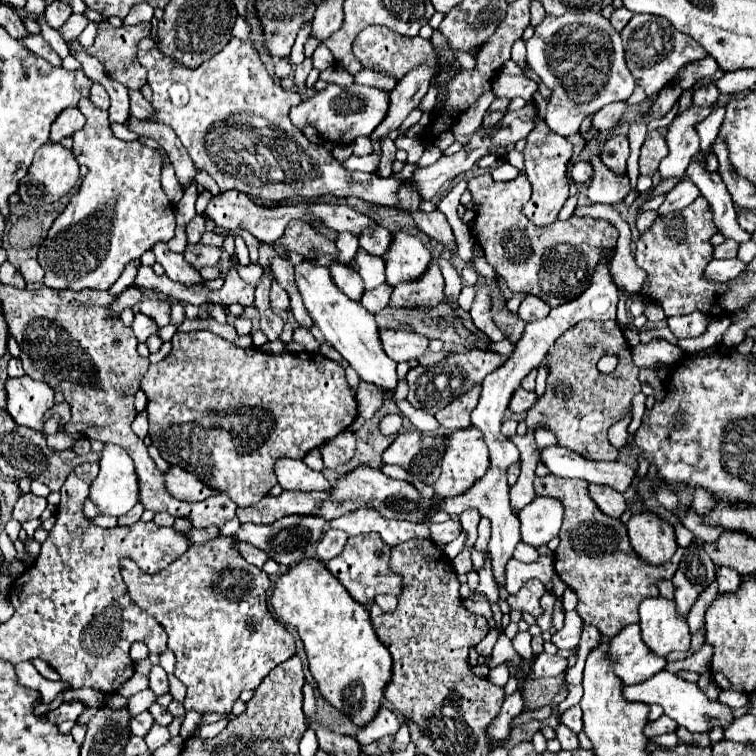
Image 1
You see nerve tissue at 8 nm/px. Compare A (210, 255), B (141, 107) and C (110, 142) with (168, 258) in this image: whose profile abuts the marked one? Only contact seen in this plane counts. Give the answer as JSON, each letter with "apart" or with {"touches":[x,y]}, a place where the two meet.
{"A":{"touches":[190,263]},"B":"apart","C":{"touches":[158,241]}}

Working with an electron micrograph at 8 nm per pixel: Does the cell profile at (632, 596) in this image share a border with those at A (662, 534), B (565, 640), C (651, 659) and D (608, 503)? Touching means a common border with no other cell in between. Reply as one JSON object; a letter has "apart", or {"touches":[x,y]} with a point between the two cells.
{"A":{"touches":[641,557]},"B":{"touches":[579,616]},"C":{"touches":[622,629]},"D":{"touches":[598,506]}}

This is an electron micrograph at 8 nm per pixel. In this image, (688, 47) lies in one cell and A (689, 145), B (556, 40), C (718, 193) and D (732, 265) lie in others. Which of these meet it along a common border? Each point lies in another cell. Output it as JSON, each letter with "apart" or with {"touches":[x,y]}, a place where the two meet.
{"A":"apart","B":{"touches":[625,59]},"C":"apart","D":"apart"}

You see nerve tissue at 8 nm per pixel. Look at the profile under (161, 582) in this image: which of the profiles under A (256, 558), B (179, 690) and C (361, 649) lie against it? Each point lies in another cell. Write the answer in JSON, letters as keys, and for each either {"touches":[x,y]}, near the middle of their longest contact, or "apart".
{"A":{"touches":[244,558]},"B":{"touches":[184,685]},"C":{"touches":[278,620]}}

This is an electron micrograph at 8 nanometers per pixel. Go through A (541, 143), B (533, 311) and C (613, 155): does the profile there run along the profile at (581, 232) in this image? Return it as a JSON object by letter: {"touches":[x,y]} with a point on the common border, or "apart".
{"A":{"touches":[527,201]},"B":{"touches":[539,298]},"C":"apart"}

